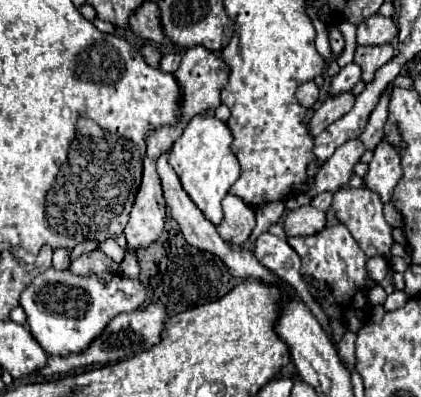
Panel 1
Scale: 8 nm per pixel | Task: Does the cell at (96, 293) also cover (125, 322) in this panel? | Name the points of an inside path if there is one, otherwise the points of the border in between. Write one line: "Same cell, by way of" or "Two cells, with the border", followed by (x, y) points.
Two cells, with the border (49, 354), (67, 357), (68, 355), (86, 351), (102, 335), (108, 323), (114, 317), (117, 317), (120, 313), (137, 311), (145, 305)

